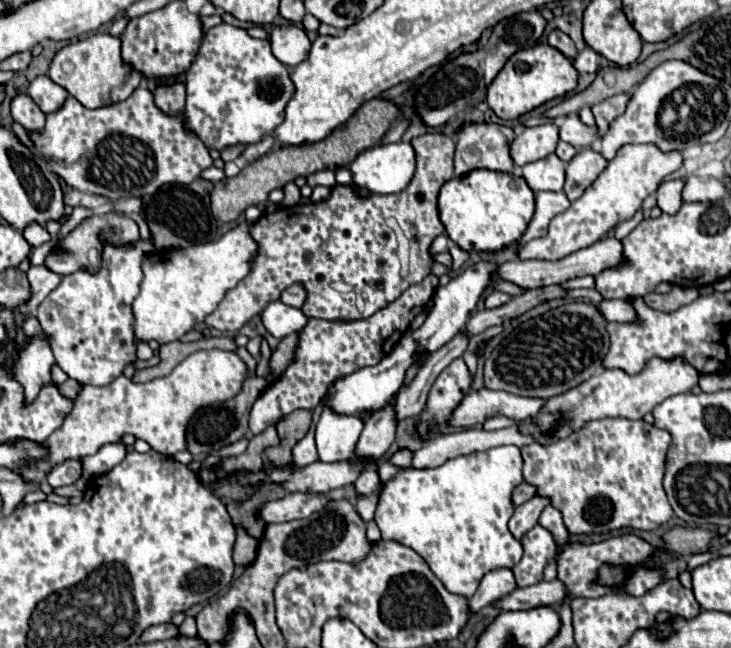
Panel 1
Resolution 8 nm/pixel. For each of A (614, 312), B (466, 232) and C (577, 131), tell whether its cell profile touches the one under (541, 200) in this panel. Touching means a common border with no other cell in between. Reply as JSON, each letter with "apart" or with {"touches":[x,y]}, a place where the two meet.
{"A":"apart","B":{"touches":[530,220]},"C":"apart"}

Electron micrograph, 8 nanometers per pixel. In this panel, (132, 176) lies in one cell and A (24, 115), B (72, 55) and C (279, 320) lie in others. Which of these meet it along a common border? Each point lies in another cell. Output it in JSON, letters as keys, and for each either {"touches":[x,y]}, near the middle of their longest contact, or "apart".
{"A":{"touches":[44,128]},"B":{"touches":[103,105]},"C":"apart"}

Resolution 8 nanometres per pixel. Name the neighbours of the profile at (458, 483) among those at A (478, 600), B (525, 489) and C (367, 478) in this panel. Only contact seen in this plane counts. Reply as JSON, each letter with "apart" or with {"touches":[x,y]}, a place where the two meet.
{"A":{"touches":[484,576]},"B":{"touches":[512,493]},"C":{"touches":[378,502]}}

